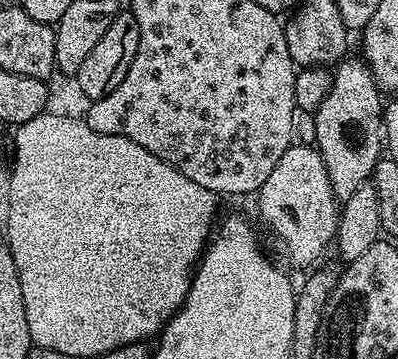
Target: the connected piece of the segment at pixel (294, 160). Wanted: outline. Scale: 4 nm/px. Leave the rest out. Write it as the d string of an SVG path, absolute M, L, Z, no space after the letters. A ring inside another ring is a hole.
M292 143L280 155L280 163L258 188L256 200L263 223L278 236L287 259L294 265L314 267L338 236L340 202L334 196L332 183L328 183L328 171L324 171L324 159L320 159L317 148L310 143L298 144Z

